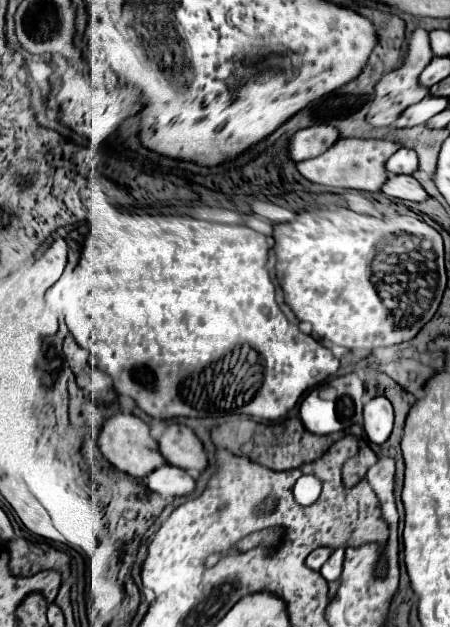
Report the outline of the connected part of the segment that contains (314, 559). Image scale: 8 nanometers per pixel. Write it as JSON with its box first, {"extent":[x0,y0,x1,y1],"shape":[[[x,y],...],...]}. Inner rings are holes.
{"extent":[307,548,331,570],"shape":[[[319,548],[319,552],[311,552],[309,556],[307,556],[307,568],[311,568],[311,570],[319,570],[321,566],[323,566],[323,562],[329,558],[329,554],[331,554],[331,548]]]}

